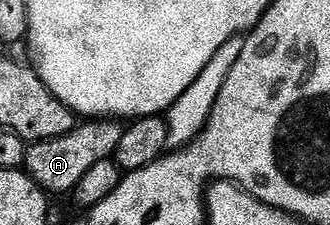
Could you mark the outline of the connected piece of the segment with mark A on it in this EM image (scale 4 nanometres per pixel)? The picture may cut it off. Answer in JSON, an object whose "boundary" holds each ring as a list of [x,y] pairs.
{"boundary":[[[93,119],[80,122],[72,131],[56,139],[43,139],[27,147],[27,156],[23,158],[23,167],[33,182],[48,196],[74,192],[75,187],[97,165],[97,161],[112,158],[117,144],[123,136],[124,124],[114,119]]]}

